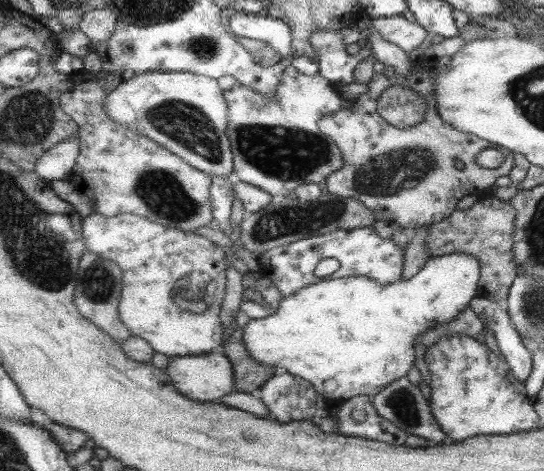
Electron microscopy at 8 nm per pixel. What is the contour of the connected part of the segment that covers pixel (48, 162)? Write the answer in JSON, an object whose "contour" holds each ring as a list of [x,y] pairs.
{"contour":[[[72,135],[68,141],[55,145],[40,157],[35,173],[49,183],[66,180],[75,168],[76,159],[80,156],[80,148],[80,136]]]}

